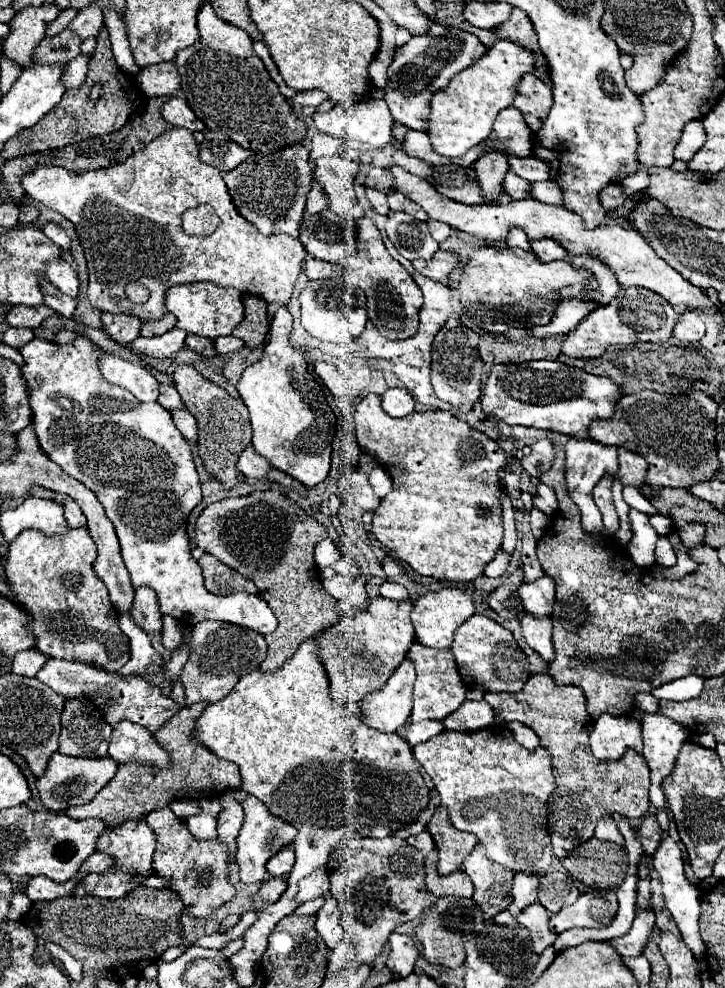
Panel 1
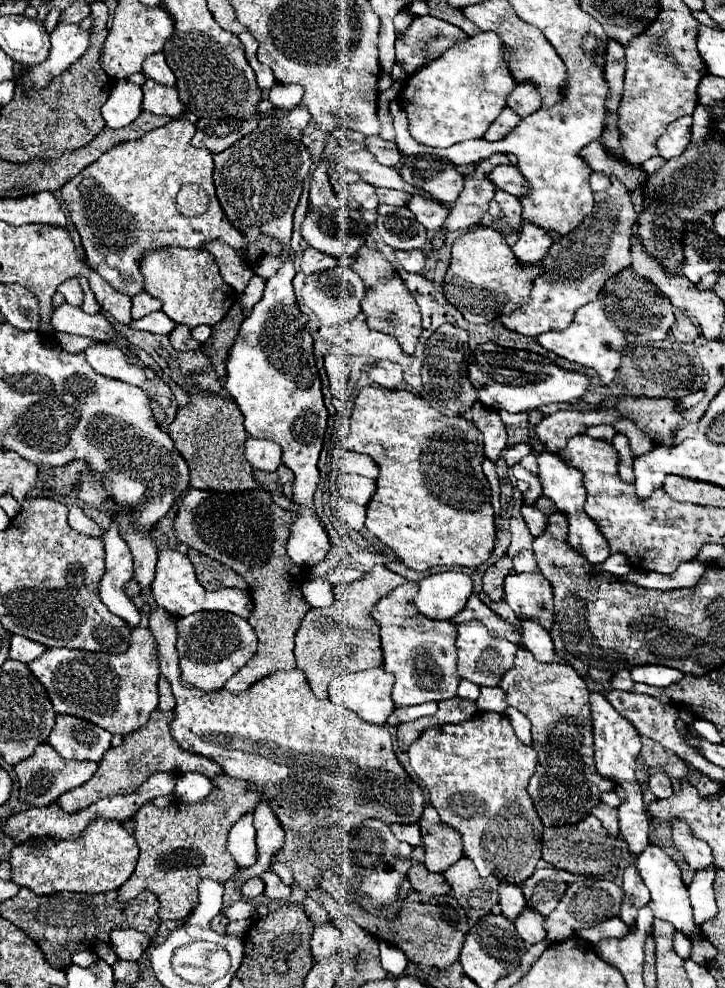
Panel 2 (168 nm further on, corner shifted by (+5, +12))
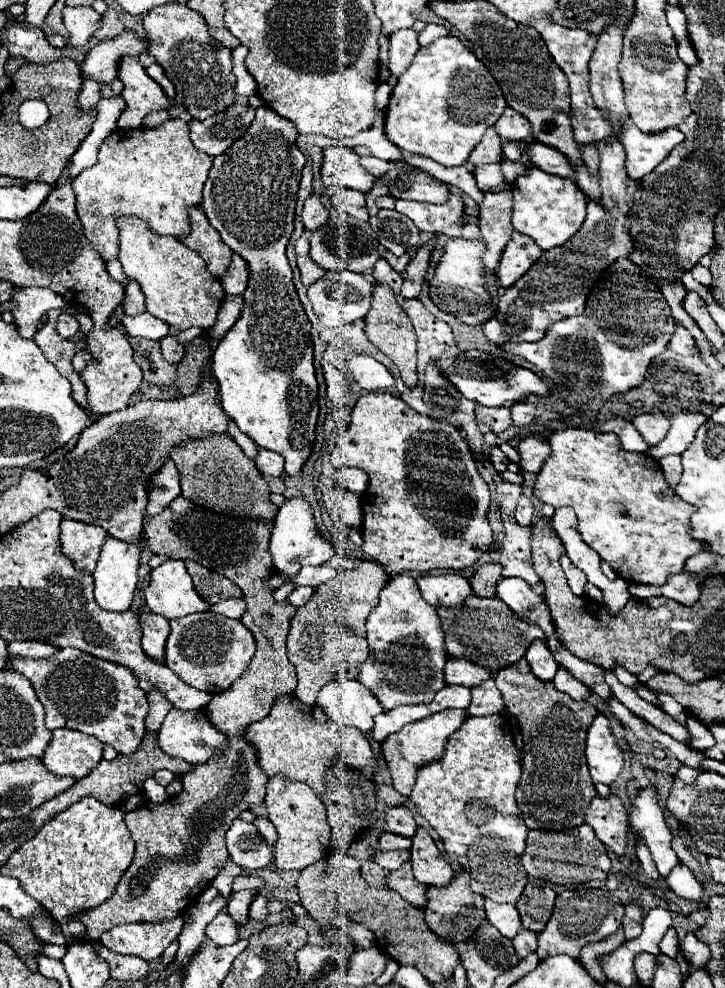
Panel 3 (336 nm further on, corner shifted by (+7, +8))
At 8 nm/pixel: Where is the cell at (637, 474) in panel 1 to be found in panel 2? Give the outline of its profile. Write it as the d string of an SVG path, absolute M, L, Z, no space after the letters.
M621 420L621 422L617 422L617 424L615 424L615 432L621 432L621 434L625 434L625 436L629 438L629 446L631 446L631 452L633 452L635 456L647 454L647 450L653 448L651 440L649 440L631 420Z

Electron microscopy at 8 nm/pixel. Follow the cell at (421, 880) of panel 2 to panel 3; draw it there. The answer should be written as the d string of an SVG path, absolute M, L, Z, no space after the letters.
M405 862L399 870L395 872L387 872L385 876L387 880L387 888L397 892L403 900L407 900L411 906L415 908L423 908L427 898L425 898L425 892L427 892L427 886L421 886L415 878L413 878L413 872L411 872L411 864Z

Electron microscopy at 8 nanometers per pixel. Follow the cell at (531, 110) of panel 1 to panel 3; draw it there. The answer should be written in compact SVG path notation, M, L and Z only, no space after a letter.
M507 108L501 118L495 124L497 134L501 136L501 140L529 140L531 136L531 126L529 122L515 110Z

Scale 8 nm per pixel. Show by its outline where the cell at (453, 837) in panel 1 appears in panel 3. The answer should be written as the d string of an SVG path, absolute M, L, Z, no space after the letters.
M419 828L417 834L413 836L411 866L413 866L413 876L417 878L417 882L425 886L443 888L453 880L451 866L443 860L435 842L423 828Z

